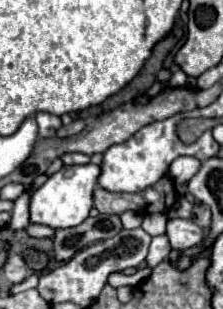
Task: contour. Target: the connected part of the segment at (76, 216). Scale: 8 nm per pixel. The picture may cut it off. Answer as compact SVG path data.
M88 163L88 165L62 167L58 173L50 175L48 181L32 195L30 221L48 225L52 229L80 225L92 209L92 191L98 181L98 173L100 173L100 167L94 163Z

